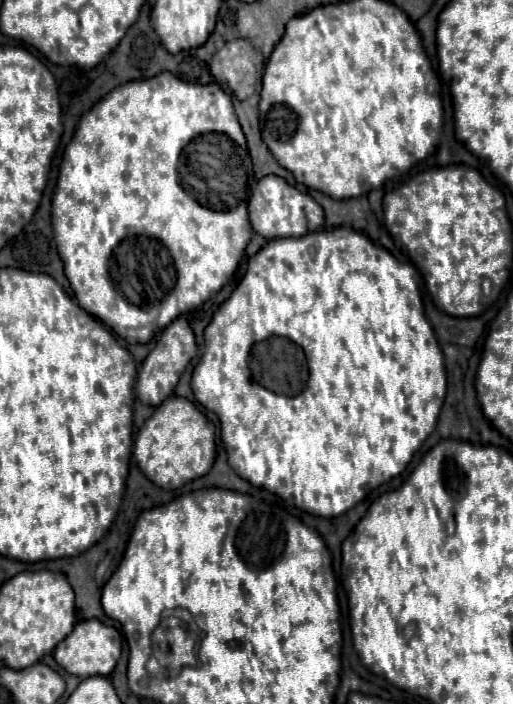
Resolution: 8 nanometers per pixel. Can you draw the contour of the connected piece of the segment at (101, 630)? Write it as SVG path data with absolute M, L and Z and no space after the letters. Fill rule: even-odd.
M83 620L75 626L75 630L55 648L55 660L59 666L63 666L69 674L75 674L79 678L87 676L109 676L121 658L121 634L99 620Z

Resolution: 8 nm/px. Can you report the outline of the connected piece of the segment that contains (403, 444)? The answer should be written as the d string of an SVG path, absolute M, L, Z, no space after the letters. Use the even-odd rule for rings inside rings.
M327 228L321 232L309 232L301 238L275 238L267 242L253 258L249 258L247 272L239 286L233 290L229 300L225 300L219 310L215 312L209 328L205 328L205 352L201 362L193 370L191 388L195 398L211 412L215 412L221 420L221 438L227 450L229 466L253 486L265 488L271 494L277 494L285 502L305 510L309 514L317 514L323 518L335 518L351 510L357 502L361 502L369 488L375 484L385 484L391 478L399 476L407 464L411 462L415 450L423 444L423 440L433 432L443 400L445 400L445 366L443 366L443 352L437 344L431 324L425 318L421 290L419 290L419 272L411 264L399 264L385 248L375 246L365 234L355 232L353 228ZM271 336L289 336L289 340L301 340L301 348L309 360L309 384L307 388L295 396L279 396L257 382L251 380L249 372L249 350L255 342L263 342Z

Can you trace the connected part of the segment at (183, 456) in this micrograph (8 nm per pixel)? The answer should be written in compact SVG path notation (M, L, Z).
M169 396L155 414L139 430L135 442L135 460L141 472L159 488L175 490L185 482L205 476L215 462L215 428L203 412L199 412L189 400Z

